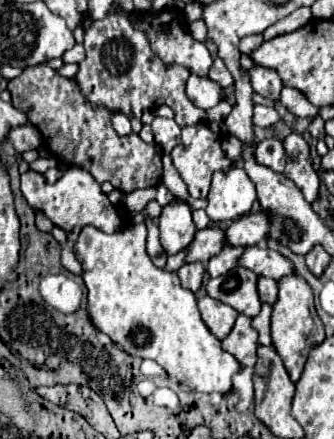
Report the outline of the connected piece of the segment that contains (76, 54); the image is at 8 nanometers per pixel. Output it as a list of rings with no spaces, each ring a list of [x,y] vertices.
[[[76,44],[72,50],[64,52],[64,56],[62,56],[64,62],[76,62],[76,64],[80,64],[84,58],[86,58],[86,52],[84,52],[82,44]]]

